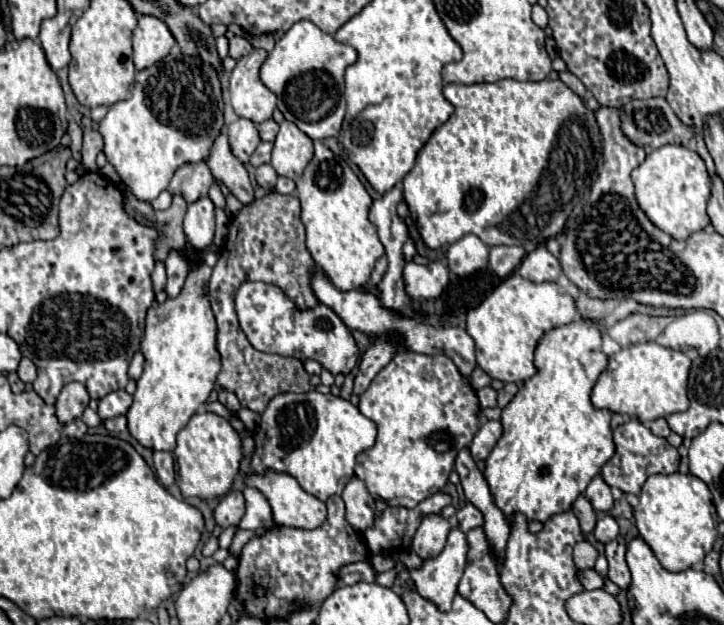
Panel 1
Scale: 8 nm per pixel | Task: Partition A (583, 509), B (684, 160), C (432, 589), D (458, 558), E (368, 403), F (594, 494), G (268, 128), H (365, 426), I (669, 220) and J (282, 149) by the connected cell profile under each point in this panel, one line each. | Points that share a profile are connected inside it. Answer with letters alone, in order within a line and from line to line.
A
B I
C D
E
F
G
H
J

